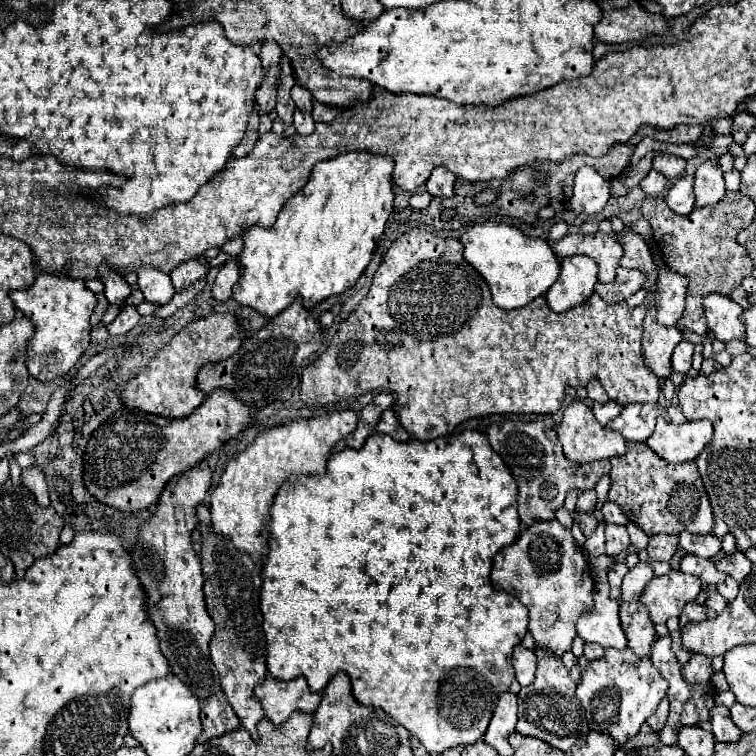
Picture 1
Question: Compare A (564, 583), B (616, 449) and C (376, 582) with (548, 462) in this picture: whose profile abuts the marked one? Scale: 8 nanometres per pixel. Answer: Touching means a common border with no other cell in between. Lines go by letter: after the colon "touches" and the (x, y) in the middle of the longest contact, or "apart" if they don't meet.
A: touches (538, 522)
B: touches (574, 460)
C: touches (517, 490)

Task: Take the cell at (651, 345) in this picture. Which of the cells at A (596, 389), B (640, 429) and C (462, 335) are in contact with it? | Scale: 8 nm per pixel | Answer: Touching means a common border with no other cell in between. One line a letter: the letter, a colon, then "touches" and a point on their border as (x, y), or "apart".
A: apart
B: apart
C: touches (642, 336)

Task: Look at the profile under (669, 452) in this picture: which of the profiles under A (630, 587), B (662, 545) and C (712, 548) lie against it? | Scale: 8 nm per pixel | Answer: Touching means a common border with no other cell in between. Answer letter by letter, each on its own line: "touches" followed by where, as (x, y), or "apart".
A: apart
B: apart
C: apart

